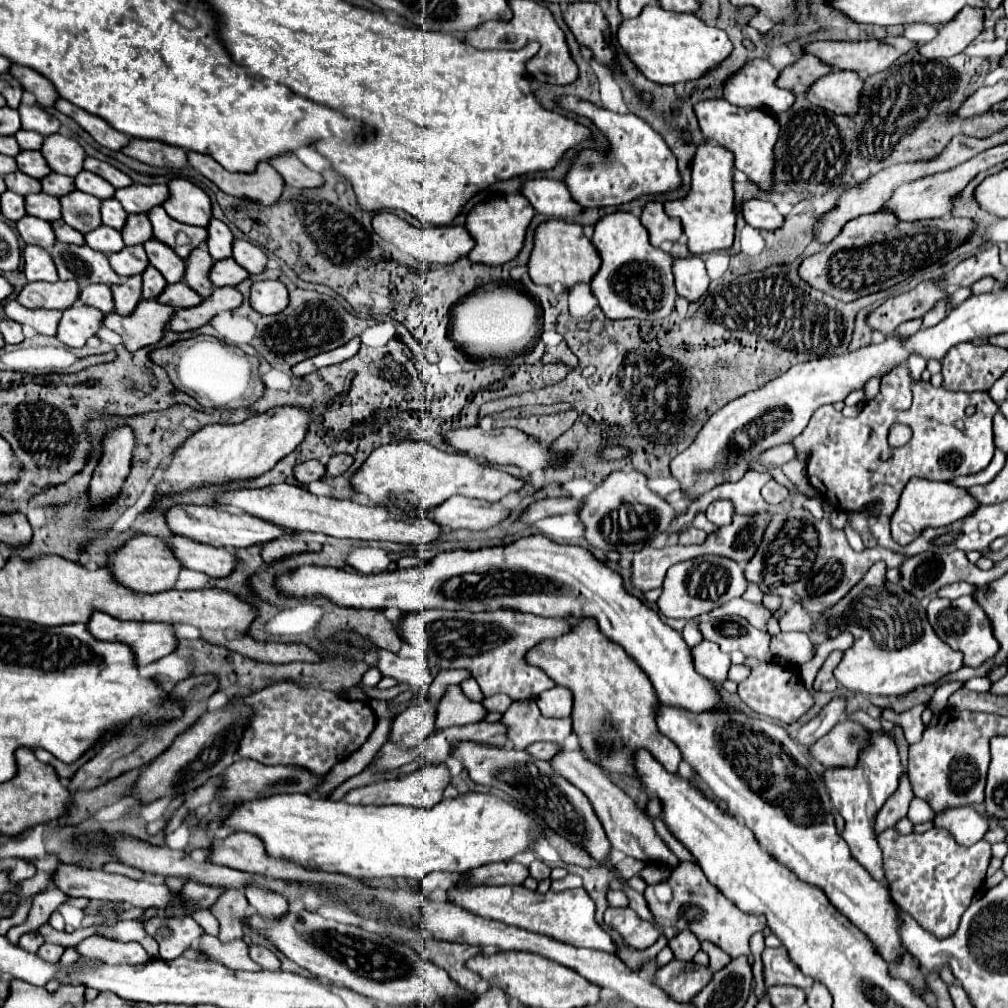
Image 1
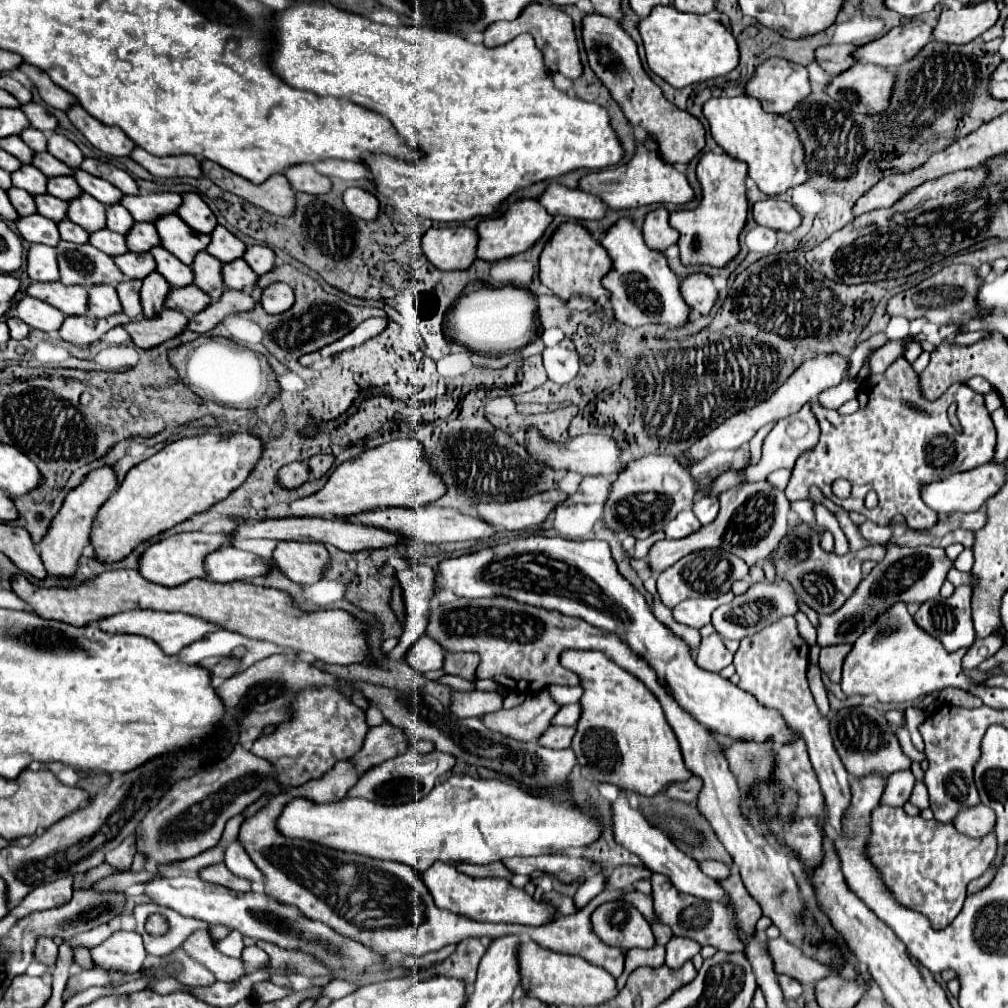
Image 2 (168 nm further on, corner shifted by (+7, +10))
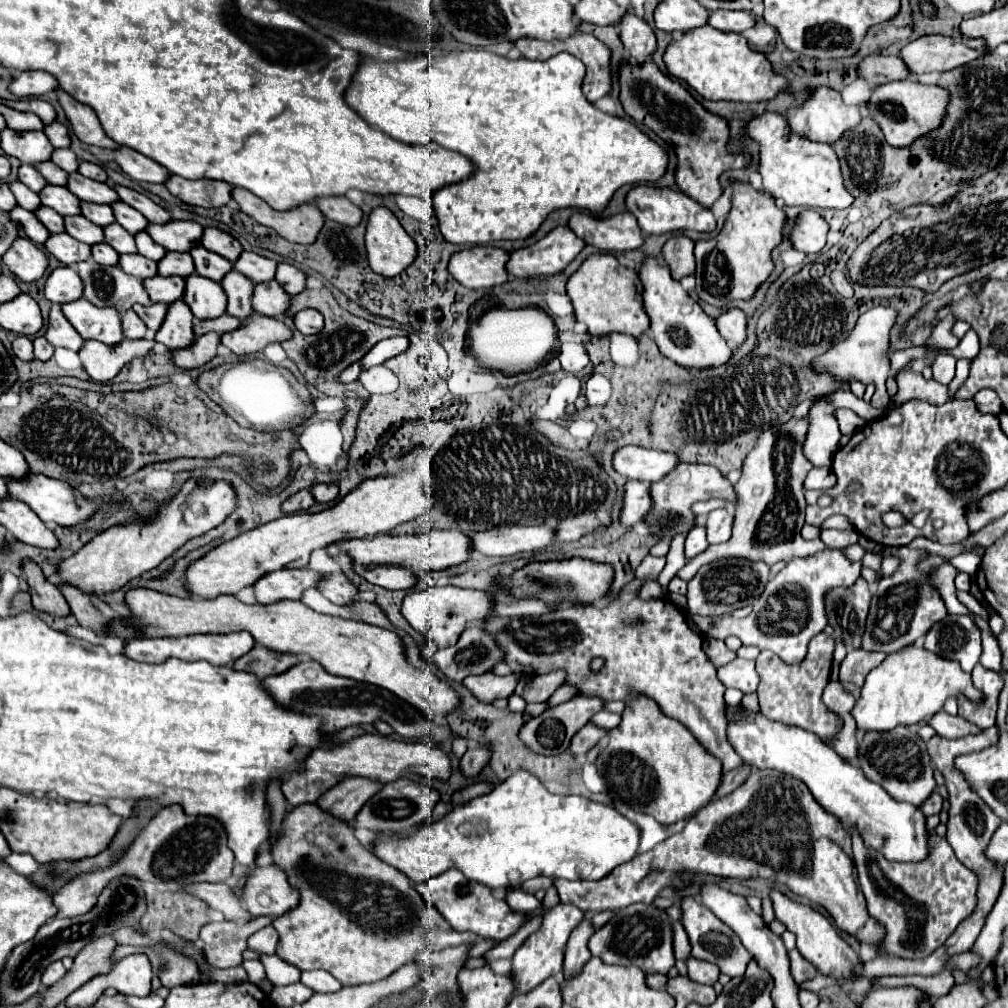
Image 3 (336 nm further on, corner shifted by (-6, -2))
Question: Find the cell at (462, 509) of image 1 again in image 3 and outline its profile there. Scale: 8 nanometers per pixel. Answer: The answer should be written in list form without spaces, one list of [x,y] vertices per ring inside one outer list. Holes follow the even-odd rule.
[[[587,511],[581,515],[561,519],[555,527],[557,541],[577,541],[579,537],[587,535],[591,529],[597,529],[601,525],[609,525],[607,511]]]

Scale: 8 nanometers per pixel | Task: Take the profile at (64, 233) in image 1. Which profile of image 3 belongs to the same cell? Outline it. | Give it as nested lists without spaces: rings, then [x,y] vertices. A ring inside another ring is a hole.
[[[107,243],[91,245],[91,257],[99,265],[117,265],[117,261],[119,261],[119,253],[111,245],[107,245]]]

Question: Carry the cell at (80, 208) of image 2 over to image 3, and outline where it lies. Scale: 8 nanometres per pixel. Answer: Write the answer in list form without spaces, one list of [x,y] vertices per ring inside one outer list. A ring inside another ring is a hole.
[[[117,221],[111,223],[109,227],[103,227],[105,243],[109,243],[117,253],[135,253],[135,241],[133,235],[129,235]]]

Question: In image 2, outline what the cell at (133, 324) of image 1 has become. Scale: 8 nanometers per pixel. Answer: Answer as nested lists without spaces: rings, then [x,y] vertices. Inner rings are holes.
[[[164,309],[156,319],[142,319],[136,323],[124,325],[124,329],[132,335],[132,341],[140,349],[152,349],[160,343],[182,335],[188,327],[188,317],[180,311]]]

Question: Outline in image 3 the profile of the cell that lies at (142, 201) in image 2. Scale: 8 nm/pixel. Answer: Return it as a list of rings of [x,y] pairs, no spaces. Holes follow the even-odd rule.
[[[169,221],[163,225],[149,223],[147,233],[155,243],[165,247],[167,251],[189,251],[191,245],[197,245],[201,239],[203,227],[197,221]]]

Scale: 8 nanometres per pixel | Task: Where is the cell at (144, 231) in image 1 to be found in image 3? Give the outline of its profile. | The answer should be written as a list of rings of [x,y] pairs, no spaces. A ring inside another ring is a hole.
[[[167,251],[165,259],[161,259],[161,263],[157,263],[159,275],[179,275],[179,277],[187,277],[191,273],[195,273],[193,267],[193,259],[189,253],[177,253],[177,251]]]

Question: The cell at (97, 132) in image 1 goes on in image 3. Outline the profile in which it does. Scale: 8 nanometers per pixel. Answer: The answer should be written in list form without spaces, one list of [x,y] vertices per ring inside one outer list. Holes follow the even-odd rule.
[[[119,145],[117,149],[111,151],[115,157],[115,163],[121,167],[123,173],[127,173],[129,177],[137,179],[137,181],[149,181],[149,183],[163,183],[169,175],[169,171],[165,167],[161,167],[159,163],[155,163],[153,159],[131,151],[125,145]]]

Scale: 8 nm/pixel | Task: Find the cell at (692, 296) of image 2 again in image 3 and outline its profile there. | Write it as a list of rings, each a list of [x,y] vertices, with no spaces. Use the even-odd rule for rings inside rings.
[[[731,307],[725,309],[717,319],[715,319],[715,327],[721,333],[721,337],[731,345],[737,347],[743,343],[745,339],[745,313],[739,307]]]

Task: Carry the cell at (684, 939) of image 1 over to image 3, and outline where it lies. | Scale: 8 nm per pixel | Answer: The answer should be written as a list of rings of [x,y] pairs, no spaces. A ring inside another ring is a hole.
[[[689,957],[685,961],[687,965],[687,975],[689,979],[697,981],[697,983],[705,983],[705,985],[713,985],[719,977],[719,971],[717,971],[717,965],[713,963],[705,963],[705,961],[699,961],[699,959],[693,959]]]

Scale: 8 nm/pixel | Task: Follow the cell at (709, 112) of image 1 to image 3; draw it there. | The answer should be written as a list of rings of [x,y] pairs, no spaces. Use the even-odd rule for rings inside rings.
[[[763,113],[753,117],[743,137],[755,141],[759,145],[759,173],[763,177],[763,189],[769,191],[773,197],[783,199],[785,205],[795,207],[831,207],[831,209],[845,209],[853,203],[853,197],[845,189],[845,183],[841,179],[839,159],[835,151],[827,143],[817,143],[805,137],[799,137],[791,133],[787,127],[783,115],[779,113]]]

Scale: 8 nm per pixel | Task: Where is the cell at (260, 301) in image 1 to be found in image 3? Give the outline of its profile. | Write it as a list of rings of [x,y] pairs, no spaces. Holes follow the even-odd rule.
[[[305,309],[305,311],[297,311],[293,317],[295,327],[303,333],[303,335],[311,335],[311,333],[319,333],[323,329],[323,315],[315,309]]]

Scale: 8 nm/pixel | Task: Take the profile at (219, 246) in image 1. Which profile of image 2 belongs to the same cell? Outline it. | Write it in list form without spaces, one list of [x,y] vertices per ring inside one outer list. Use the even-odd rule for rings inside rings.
[[[218,225],[216,231],[212,233],[212,241],[206,251],[210,255],[214,255],[216,259],[220,259],[222,263],[232,263],[232,261],[244,257],[246,245],[236,235],[232,235],[226,227]]]

